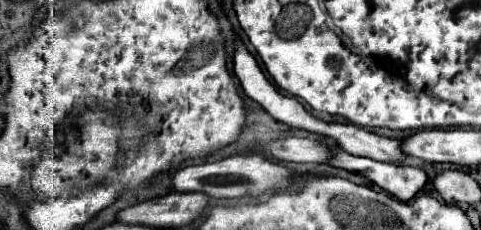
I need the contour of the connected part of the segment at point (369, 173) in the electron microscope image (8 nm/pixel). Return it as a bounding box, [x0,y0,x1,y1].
[333,150,427,200]

